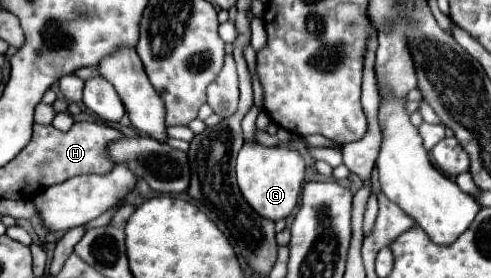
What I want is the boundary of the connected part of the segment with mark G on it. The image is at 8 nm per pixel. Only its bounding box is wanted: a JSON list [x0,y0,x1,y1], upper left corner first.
[236,144,304,222]

